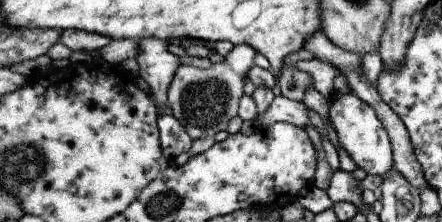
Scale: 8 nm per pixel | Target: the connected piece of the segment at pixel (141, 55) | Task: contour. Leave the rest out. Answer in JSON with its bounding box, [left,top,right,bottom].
[136,39,213,109]

